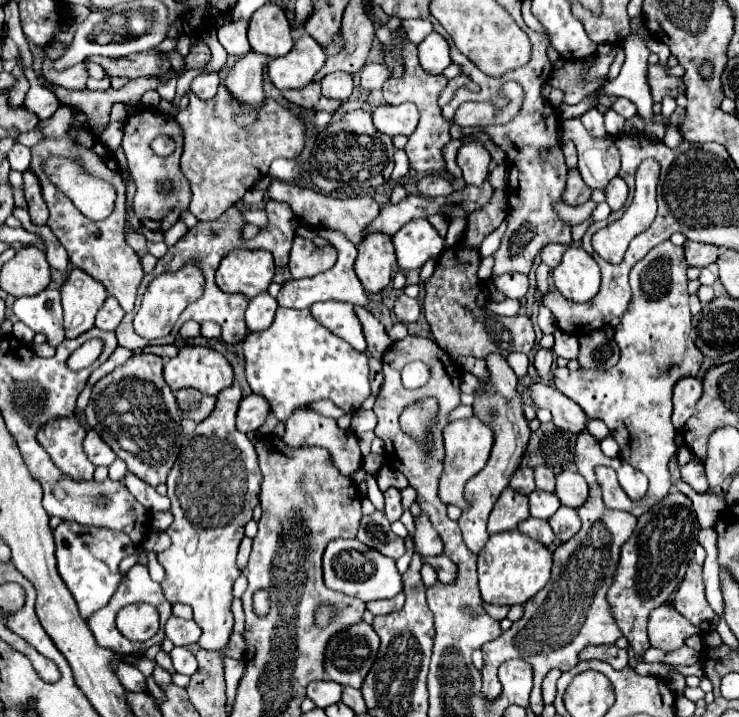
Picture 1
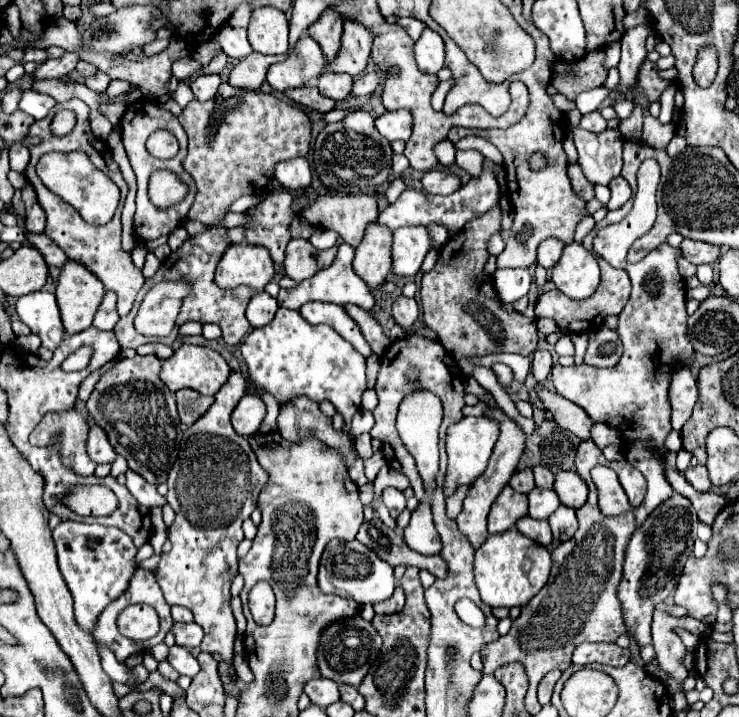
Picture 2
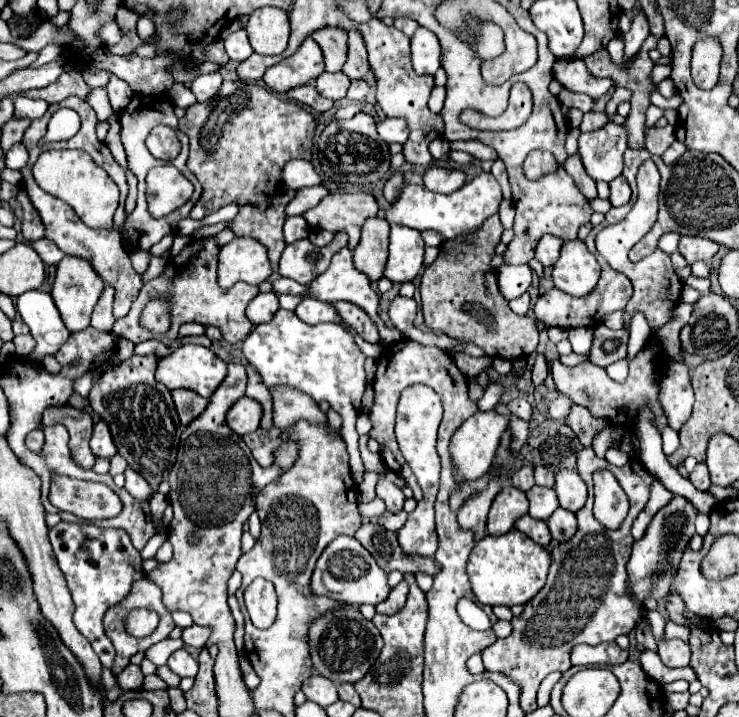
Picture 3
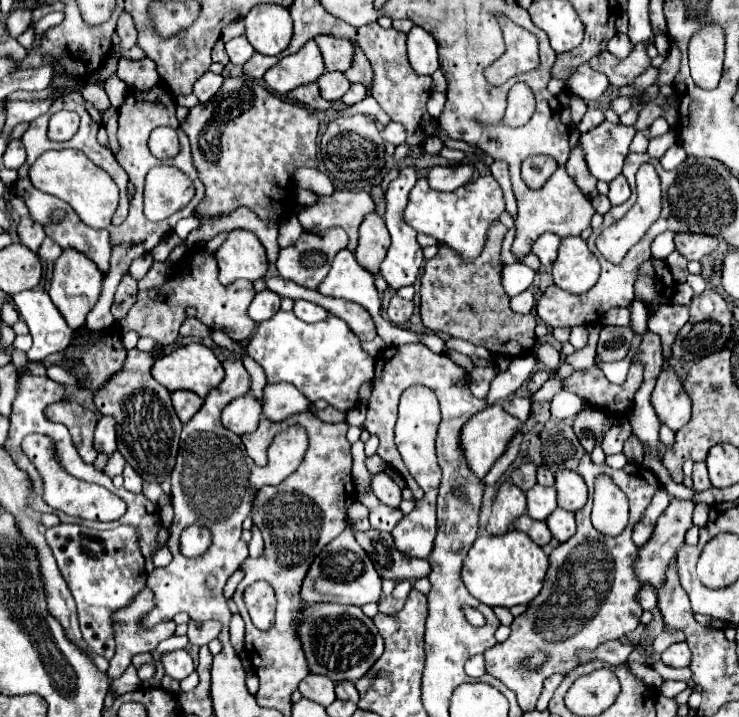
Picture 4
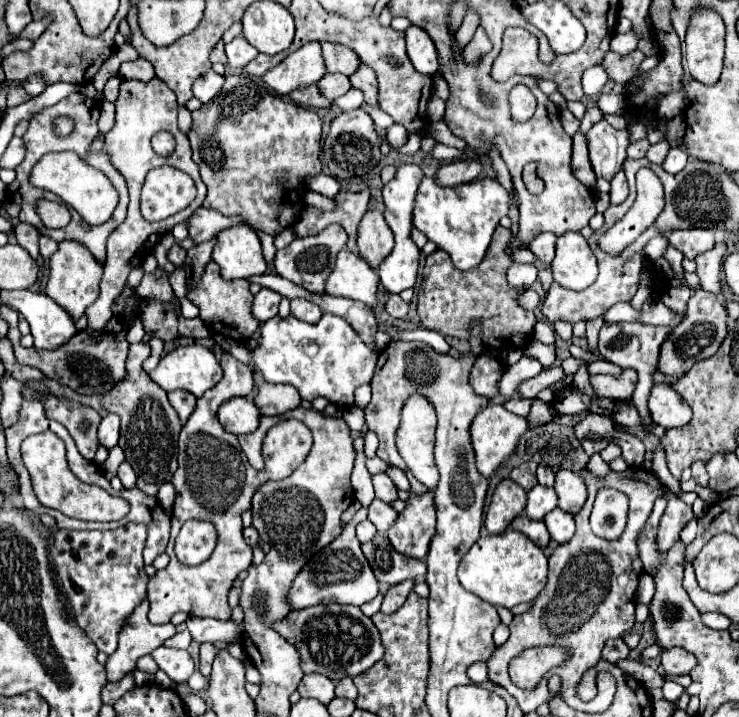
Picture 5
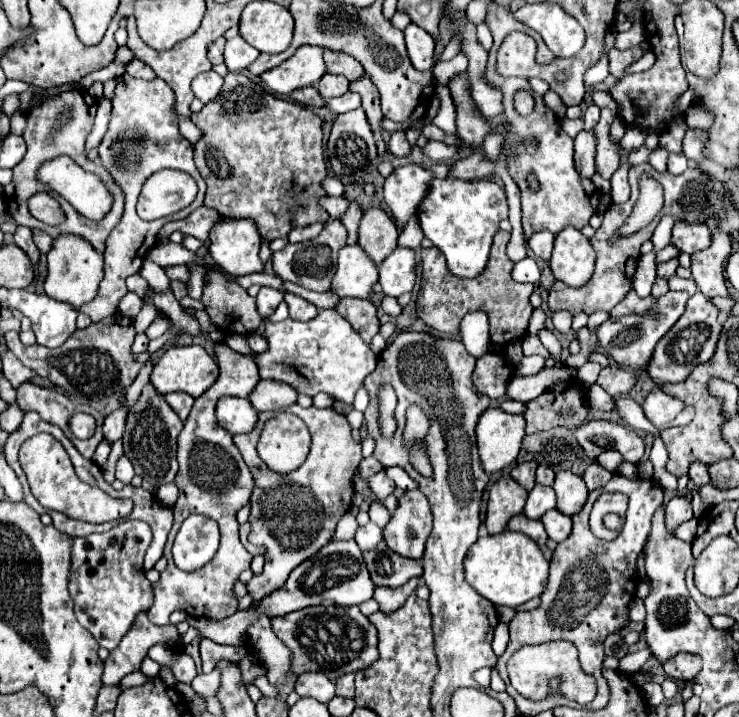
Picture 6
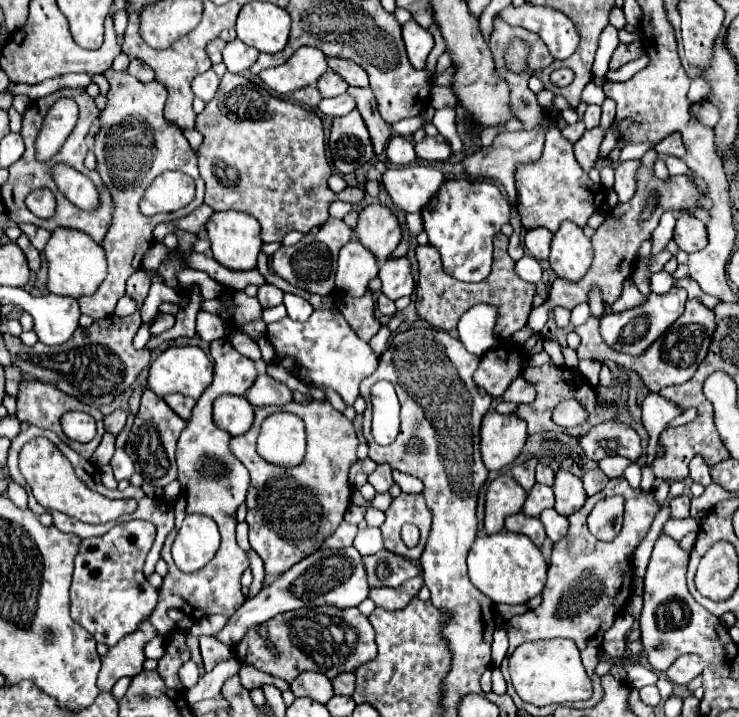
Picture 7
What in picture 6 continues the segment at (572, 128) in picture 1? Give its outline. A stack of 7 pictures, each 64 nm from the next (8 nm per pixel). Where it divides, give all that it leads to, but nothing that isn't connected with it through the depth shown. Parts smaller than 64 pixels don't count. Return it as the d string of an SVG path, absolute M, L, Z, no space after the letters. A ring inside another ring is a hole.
M602 110L602 116L592 130L596 136L596 172L610 180L612 174L620 166L620 144L610 138L610 124L612 124L614 114L610 110Z

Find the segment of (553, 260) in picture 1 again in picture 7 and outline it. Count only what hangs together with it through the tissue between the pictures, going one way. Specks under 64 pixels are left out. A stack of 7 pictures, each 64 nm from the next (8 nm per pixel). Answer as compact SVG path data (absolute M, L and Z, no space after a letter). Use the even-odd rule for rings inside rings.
M534 228L534 230L526 232L526 238L524 238L526 249L537 260L547 260L552 236L554 234L548 228Z

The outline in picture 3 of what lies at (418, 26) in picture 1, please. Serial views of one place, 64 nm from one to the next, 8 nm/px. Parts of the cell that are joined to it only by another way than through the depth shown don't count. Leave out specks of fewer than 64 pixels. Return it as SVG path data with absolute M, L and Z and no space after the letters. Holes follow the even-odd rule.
M396 18L394 26L411 38L420 24L416 24L416 20L410 20L410 18Z

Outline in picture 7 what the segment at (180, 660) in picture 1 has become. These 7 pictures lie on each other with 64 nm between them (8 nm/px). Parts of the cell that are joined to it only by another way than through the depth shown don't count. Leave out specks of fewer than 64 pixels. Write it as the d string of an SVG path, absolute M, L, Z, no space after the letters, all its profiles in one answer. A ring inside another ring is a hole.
M154 638L154 640L150 640L150 642L146 644L144 652L146 652L146 658L154 658L154 660L160 660L160 658L164 656L164 646L160 644L160 640L158 640L158 638ZM188 660L188 662L184 662L182 666L180 666L180 682L182 682L182 686L184 688L190 688L190 686L194 686L196 684L196 680L198 680L198 666L192 662L192 660Z

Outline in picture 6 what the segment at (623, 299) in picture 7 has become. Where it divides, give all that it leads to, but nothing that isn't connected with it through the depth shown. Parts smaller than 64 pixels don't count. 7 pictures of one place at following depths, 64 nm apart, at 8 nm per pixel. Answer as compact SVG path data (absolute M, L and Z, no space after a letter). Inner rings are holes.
M632 290L626 300L622 300L620 304L616 304L612 310L610 310L610 318L622 318L622 316L628 316L628 314L646 314L652 310L652 306L656 304L654 296L648 296L648 298L638 298L636 292Z

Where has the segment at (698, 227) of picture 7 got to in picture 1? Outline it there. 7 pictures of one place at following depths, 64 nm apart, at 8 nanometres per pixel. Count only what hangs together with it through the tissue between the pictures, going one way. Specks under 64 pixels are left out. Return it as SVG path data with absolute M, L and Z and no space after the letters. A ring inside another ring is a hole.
M686 240L684 250L686 250L686 262L696 268L706 268L718 260L718 248L712 244Z

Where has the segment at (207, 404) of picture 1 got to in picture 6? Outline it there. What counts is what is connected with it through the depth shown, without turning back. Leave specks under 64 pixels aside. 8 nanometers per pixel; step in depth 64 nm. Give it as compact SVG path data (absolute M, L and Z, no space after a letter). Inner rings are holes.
M170 392L170 394L166 396L166 400L168 400L168 404L174 408L174 412L180 416L180 420L184 422L184 420L188 418L190 410L192 410L194 398L192 398L190 394L186 394L186 392Z

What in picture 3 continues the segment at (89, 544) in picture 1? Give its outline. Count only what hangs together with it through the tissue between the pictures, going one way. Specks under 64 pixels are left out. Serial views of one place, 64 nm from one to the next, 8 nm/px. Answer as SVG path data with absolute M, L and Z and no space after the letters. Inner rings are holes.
M60 522L50 528L50 542L58 560L58 566L68 582L74 600L74 624L88 638L94 652L98 654L104 668L114 666L114 648L104 634L102 618L106 608L116 606L124 596L128 596L132 582L144 576L140 552L132 546L130 536L116 528L98 528L94 524Z

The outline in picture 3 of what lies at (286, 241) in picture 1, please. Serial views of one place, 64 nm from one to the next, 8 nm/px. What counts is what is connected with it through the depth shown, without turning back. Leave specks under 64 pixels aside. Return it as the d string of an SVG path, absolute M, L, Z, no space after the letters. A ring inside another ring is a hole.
M284 190L272 198L272 204L266 210L260 210L254 204L244 204L238 212L238 216L230 222L230 228L238 236L248 236L258 240L268 248L270 262L274 266L274 260L280 260L282 250L286 246L282 226L286 220L286 204L294 198L294 190Z

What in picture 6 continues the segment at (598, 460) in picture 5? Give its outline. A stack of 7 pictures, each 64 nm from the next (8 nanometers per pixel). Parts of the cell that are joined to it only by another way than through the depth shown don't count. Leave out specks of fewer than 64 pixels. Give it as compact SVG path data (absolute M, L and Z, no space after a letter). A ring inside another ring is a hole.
M594 460L594 462L586 468L586 472L584 472L584 482L586 482L586 486L588 486L590 490L596 488L596 486L604 486L610 478L612 478L612 472L606 470L606 468L602 468L602 466L598 464L598 460Z

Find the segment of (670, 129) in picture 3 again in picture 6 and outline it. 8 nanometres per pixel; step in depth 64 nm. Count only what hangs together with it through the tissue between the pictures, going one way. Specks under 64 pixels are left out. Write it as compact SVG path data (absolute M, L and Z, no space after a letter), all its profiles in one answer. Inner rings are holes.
M656 148L656 150L652 150L650 152L650 158L648 158L648 162L658 170L658 172L664 172L666 170L666 158L668 158L668 152L666 152L666 148Z

